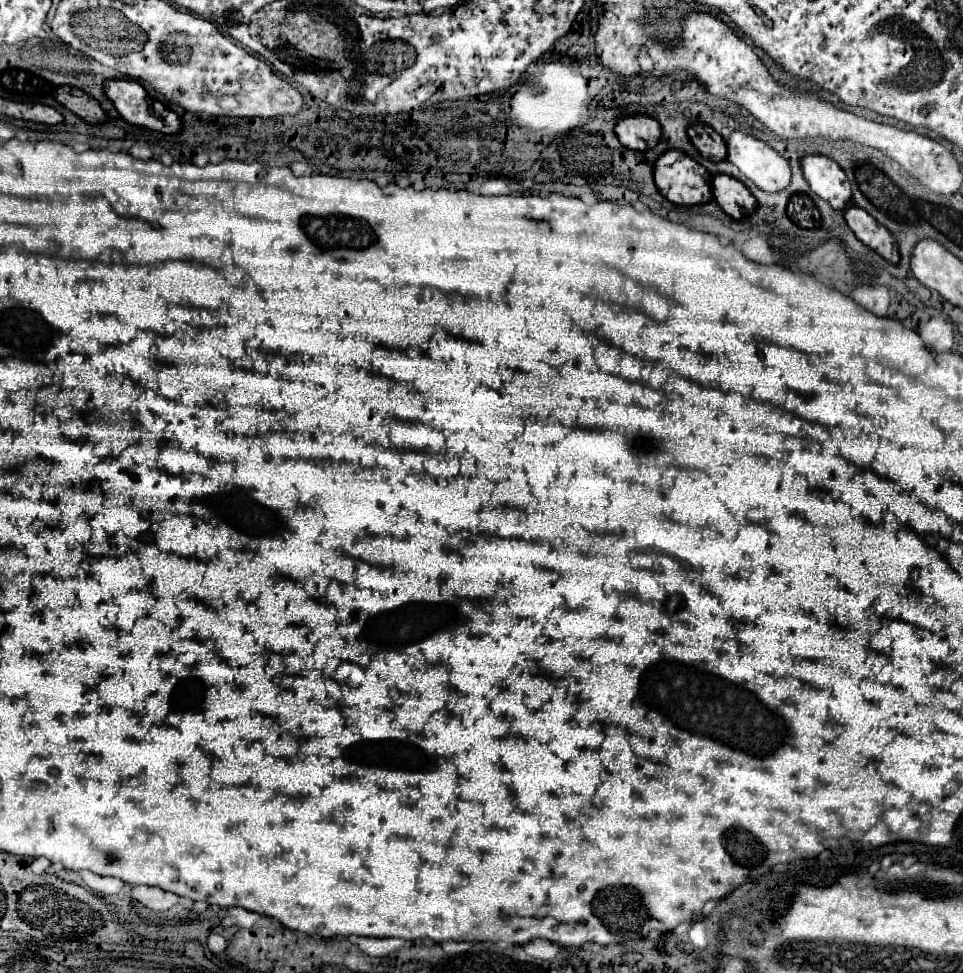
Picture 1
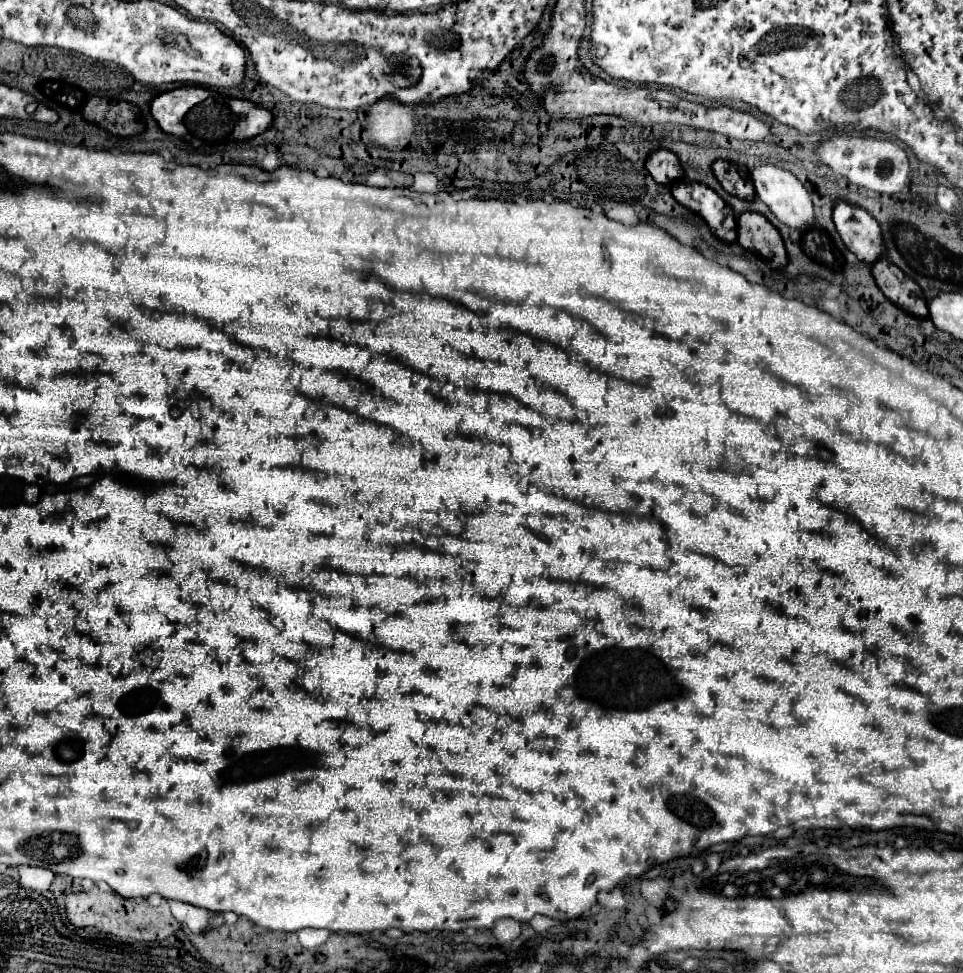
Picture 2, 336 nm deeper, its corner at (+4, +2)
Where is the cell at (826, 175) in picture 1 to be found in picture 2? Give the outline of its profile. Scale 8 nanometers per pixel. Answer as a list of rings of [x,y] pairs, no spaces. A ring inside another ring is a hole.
[[[836,200],[832,220],[846,248],[862,262],[872,264],[884,256],[880,226],[864,208],[852,206],[846,200]]]

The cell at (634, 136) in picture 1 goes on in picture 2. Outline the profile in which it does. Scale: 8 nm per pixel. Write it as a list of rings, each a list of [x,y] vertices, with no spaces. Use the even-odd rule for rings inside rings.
[[[658,148],[648,154],[646,170],[656,182],[664,186],[670,186],[682,178],[682,166],[680,166],[678,156],[666,148]]]

